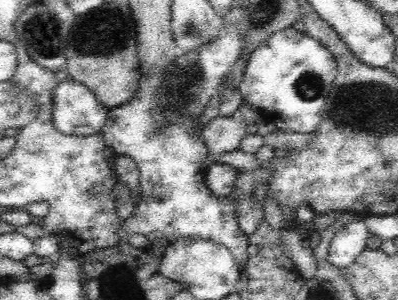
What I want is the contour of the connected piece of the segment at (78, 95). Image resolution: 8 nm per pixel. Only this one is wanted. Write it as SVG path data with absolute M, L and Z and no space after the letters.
M67 80L53 92L52 123L63 134L79 137L101 134L107 113L108 108L81 83Z

